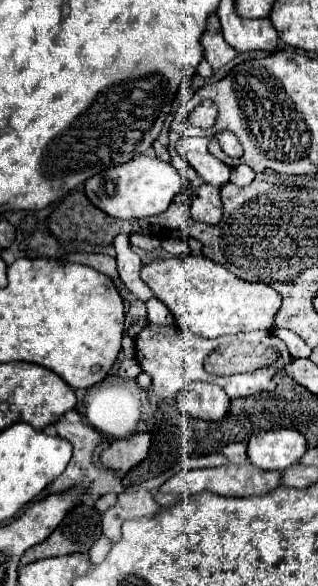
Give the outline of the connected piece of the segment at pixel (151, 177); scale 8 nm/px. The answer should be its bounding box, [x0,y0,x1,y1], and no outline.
[86,157,188,219]

